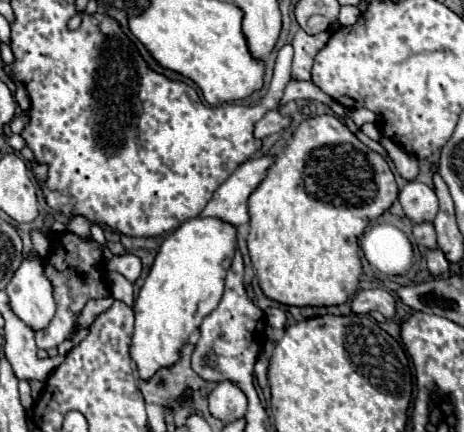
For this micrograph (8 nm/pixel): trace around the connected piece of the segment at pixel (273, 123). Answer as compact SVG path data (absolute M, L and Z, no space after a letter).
M272 109L272 111L268 111L268 113L256 123L254 135L256 135L258 139L262 139L262 137L266 137L266 135L270 135L270 133L278 133L278 131L284 129L284 121L290 121L290 117L286 119L278 109Z

